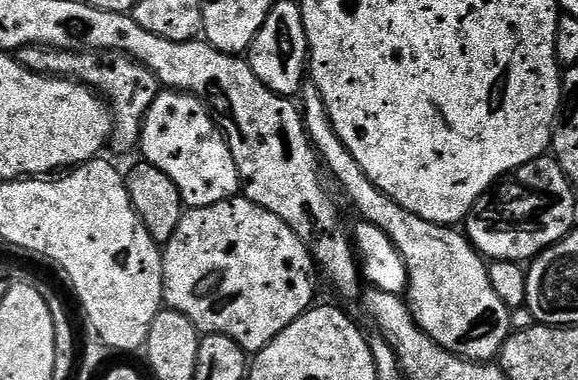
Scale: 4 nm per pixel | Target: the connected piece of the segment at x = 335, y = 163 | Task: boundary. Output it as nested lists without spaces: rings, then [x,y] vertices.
[[[312,83],[307,84],[301,97],[300,105],[304,110],[306,134],[318,152],[321,164],[328,170],[329,176],[331,173],[342,184],[343,191],[358,204],[366,219],[376,219],[377,224],[385,228],[402,252],[410,276],[408,304],[411,313],[414,314],[414,321],[437,345],[442,345],[449,353],[455,353],[465,361],[493,362],[501,354],[504,343],[512,332],[512,310],[507,307],[504,299],[496,293],[496,287],[492,285],[487,258],[474,248],[465,232],[457,233],[459,231],[457,228],[438,225],[436,222],[421,218],[420,215],[405,209],[403,205],[397,205],[388,195],[384,195],[380,187],[376,187],[372,179],[364,175],[360,163],[356,163],[356,155],[352,155],[352,151],[344,147],[340,135],[336,135],[336,127],[332,127],[332,119],[324,107],[324,99],[318,94],[318,88]]]

